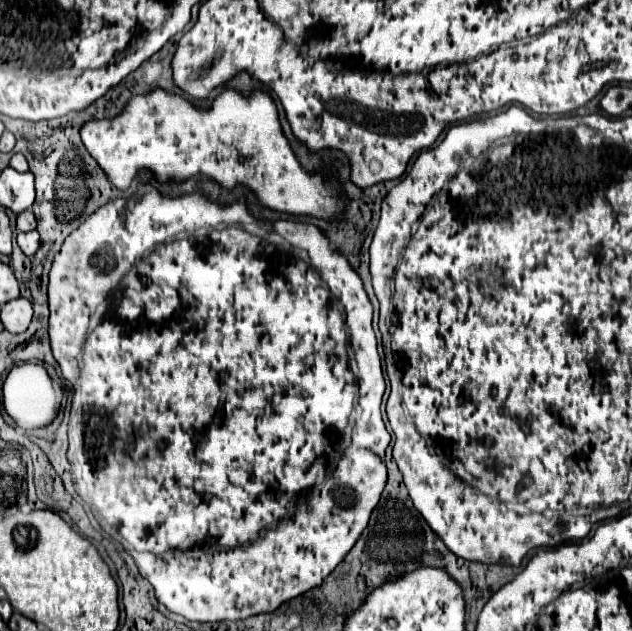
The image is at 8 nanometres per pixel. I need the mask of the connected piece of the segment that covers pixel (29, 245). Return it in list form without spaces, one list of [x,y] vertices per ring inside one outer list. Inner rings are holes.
[[[33,230],[33,232],[19,232],[17,234],[17,244],[21,246],[21,250],[27,256],[33,256],[35,250],[39,248],[39,234],[37,234],[37,230]]]

